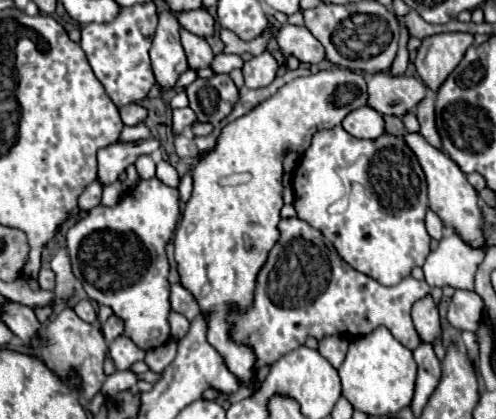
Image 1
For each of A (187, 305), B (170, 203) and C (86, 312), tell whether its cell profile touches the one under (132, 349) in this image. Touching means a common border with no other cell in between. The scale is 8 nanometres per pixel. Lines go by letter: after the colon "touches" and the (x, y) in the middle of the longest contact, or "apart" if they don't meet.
A: apart
B: touches (135, 342)
C: apart

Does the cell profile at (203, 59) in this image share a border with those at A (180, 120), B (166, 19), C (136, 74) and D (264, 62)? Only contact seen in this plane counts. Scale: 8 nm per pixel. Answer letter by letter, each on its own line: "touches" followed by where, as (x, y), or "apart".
A: apart
B: touches (183, 48)
C: apart
D: apart

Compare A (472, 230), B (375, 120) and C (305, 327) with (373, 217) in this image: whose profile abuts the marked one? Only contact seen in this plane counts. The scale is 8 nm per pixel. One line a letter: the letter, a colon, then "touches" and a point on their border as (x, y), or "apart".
A: touches (420, 167)
B: touches (359, 138)
C: touches (345, 260)

